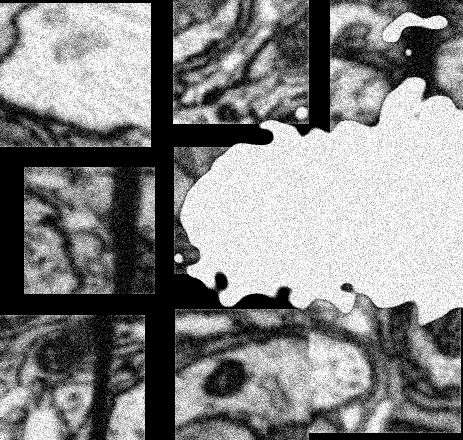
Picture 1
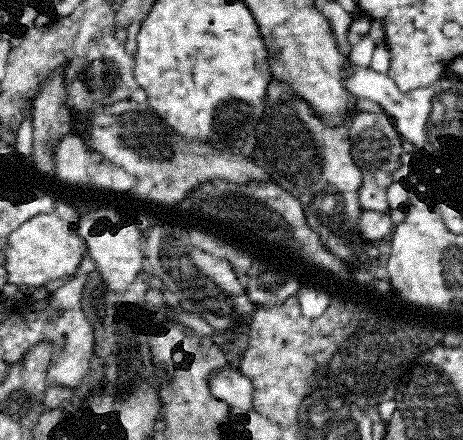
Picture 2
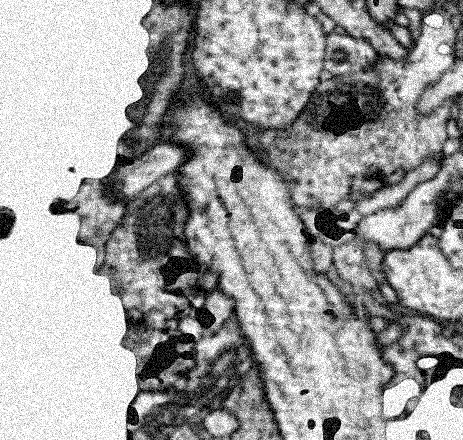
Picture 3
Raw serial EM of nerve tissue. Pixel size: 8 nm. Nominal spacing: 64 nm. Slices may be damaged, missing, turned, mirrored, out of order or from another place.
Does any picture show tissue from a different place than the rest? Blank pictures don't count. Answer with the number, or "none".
1

